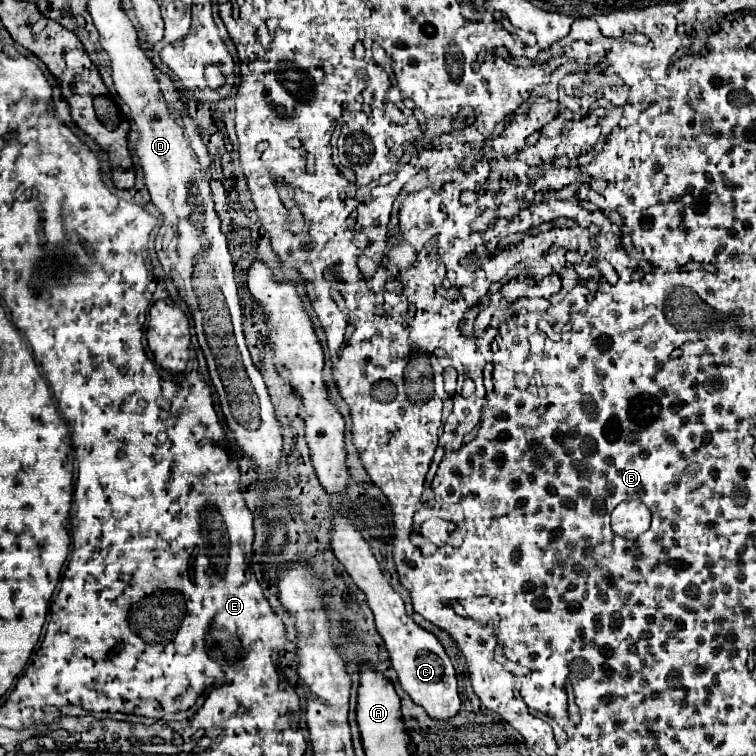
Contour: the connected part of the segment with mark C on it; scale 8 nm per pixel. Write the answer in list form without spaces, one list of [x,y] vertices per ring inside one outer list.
[[[332,548],[338,562],[346,568],[346,572],[352,576],[356,586],[366,594],[368,606],[374,612],[378,634],[384,638],[392,668],[398,674],[398,682],[402,690],[424,710],[430,712],[432,718],[446,720],[454,716],[460,710],[460,694],[456,688],[456,672],[454,666],[444,652],[442,644],[434,634],[420,628],[404,608],[404,600],[400,594],[390,586],[388,578],[382,574],[372,548]]]

